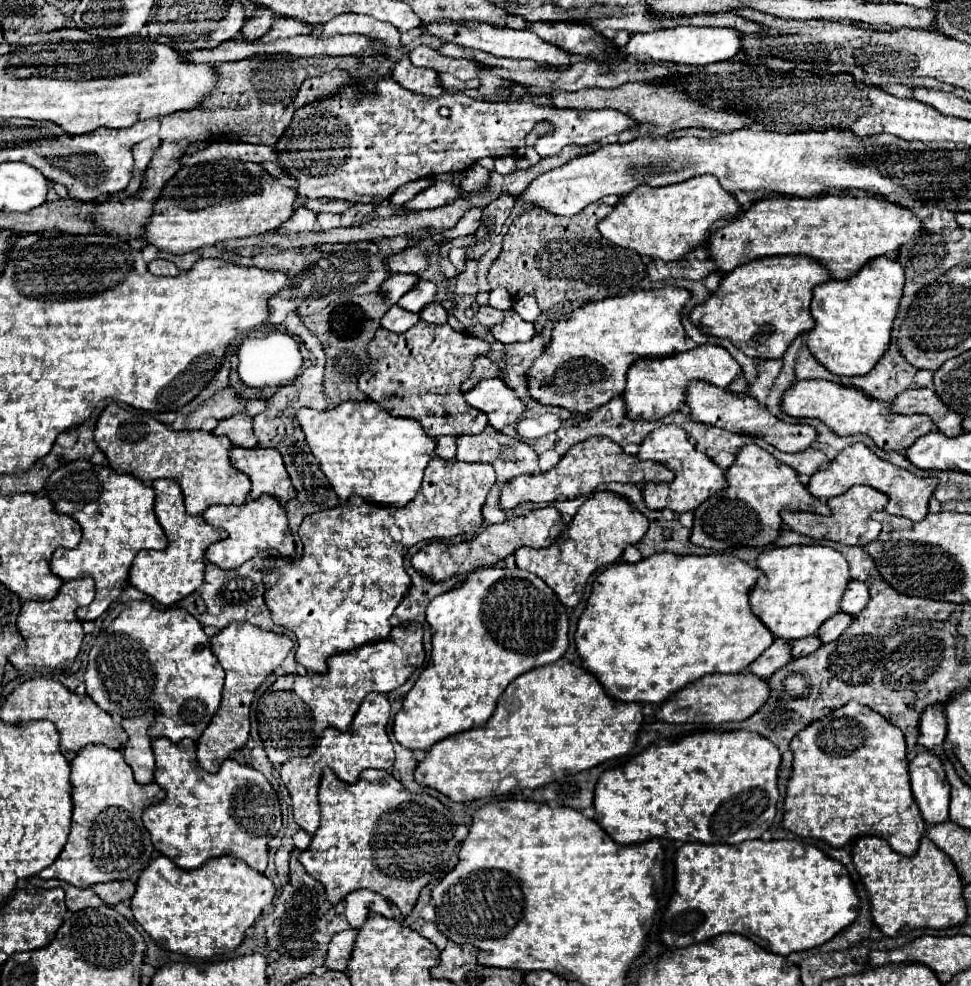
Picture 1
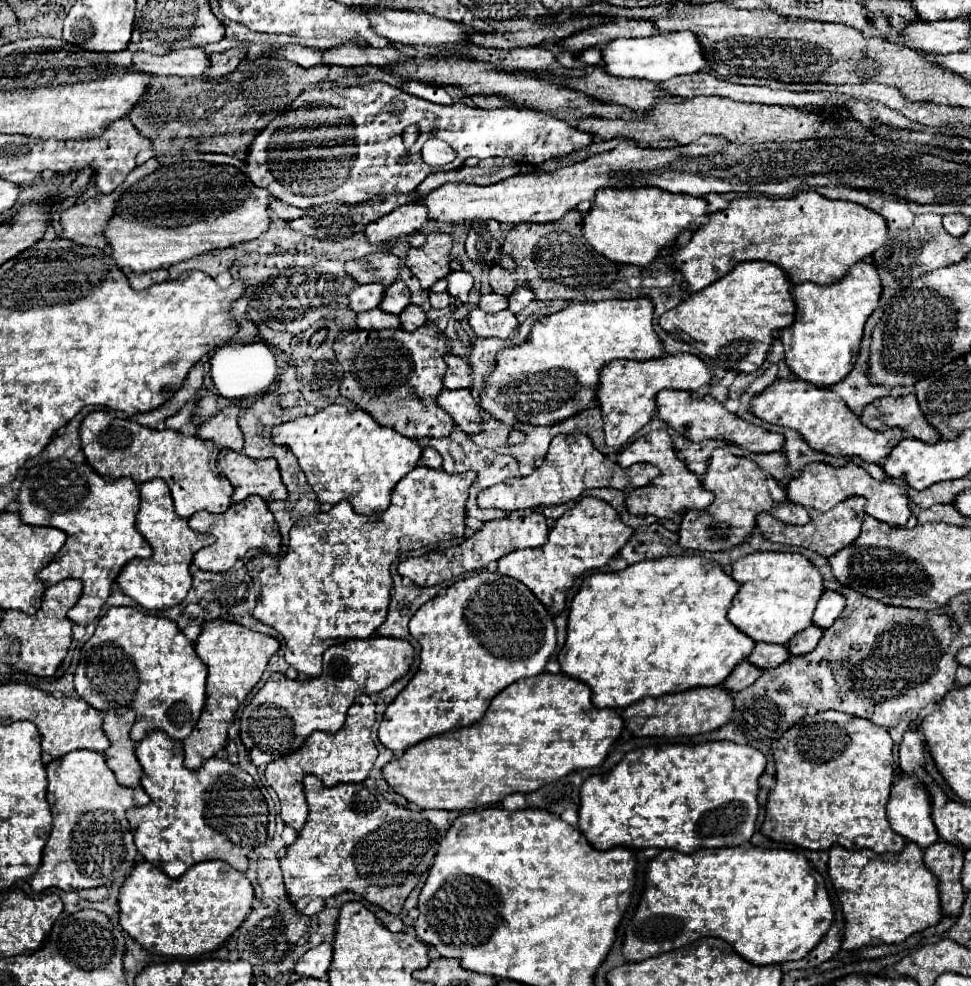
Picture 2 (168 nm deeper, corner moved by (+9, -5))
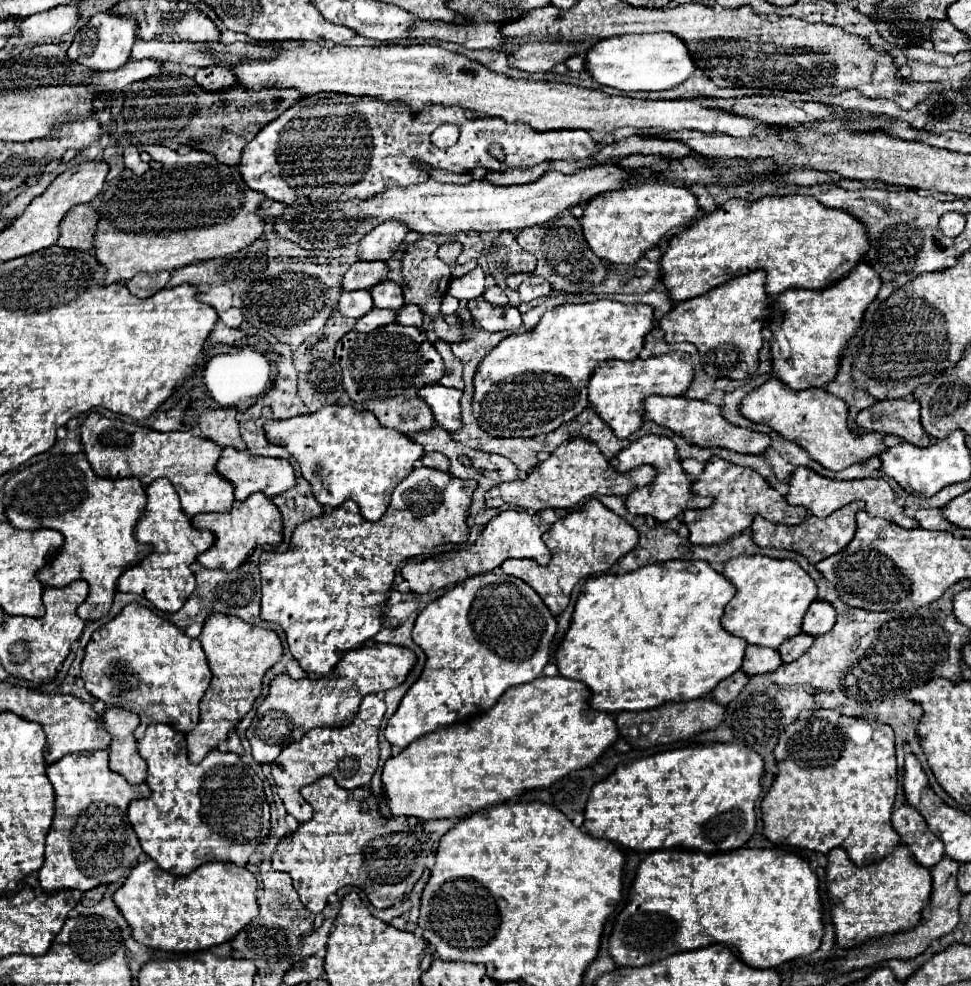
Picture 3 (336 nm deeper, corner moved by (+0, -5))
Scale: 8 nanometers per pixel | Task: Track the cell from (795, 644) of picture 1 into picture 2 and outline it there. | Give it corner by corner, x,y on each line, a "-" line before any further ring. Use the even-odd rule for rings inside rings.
756,643
754,651
746,657
748,663
754,663
758,669
772,669
784,663
790,657
786,647
770,645
770,643

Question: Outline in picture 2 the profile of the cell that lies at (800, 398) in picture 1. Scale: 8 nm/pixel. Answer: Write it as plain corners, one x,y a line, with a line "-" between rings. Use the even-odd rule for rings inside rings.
776,379
770,383
762,393
758,393
752,401
748,411
766,423
790,427
818,453
828,453
834,457
860,457
866,463
884,463
886,455
894,449
898,441
906,437
906,433
898,427
888,431
872,431
860,423
860,419
834,395
830,389
816,387
802,379

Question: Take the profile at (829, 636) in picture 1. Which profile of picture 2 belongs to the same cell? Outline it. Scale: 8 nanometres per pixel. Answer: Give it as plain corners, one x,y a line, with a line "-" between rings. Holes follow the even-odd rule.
816,625
806,627
806,631
800,631
798,635
794,635
794,639
790,639
786,649
790,651
790,655
806,655
818,645
820,637
822,637
820,627
816,627

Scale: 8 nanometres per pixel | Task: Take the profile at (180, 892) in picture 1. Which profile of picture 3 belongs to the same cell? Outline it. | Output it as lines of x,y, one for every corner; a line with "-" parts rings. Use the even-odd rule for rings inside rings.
147,859
131,871
127,881
115,891
113,901
121,909
123,917
133,929
133,937
139,943
153,947
153,949
161,949
161,951
183,953
183,951
203,951
203,949
209,949
213,945
221,945
233,939
259,913
255,891
257,891
257,879
253,877
253,873
233,863
213,861
213,863
197,867
189,875
175,877
159,869
159,865
153,859

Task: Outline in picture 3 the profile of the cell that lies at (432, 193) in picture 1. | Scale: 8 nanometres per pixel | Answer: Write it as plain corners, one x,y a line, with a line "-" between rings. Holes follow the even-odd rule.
399,221
381,223
359,241
357,257
361,261
389,261
399,251
399,245
403,243
407,233
409,227

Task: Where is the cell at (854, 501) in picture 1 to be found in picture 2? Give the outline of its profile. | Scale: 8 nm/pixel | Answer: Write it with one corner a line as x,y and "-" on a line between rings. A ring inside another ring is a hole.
850,497
850,499
842,501
842,503
838,503
836,507
832,507
830,511
826,511
826,513
812,509
808,513
810,515
810,523
806,523
802,527
786,525
786,523
780,523
778,519
774,519
770,513
760,513
758,519
756,519
756,527
760,529
760,535
764,539
768,539
768,541
804,547
804,549
810,549
810,551
814,551
818,555
830,557
836,551
840,551
842,547
850,545
858,537
858,533
860,533
860,513
862,513
864,505
866,505
866,499

